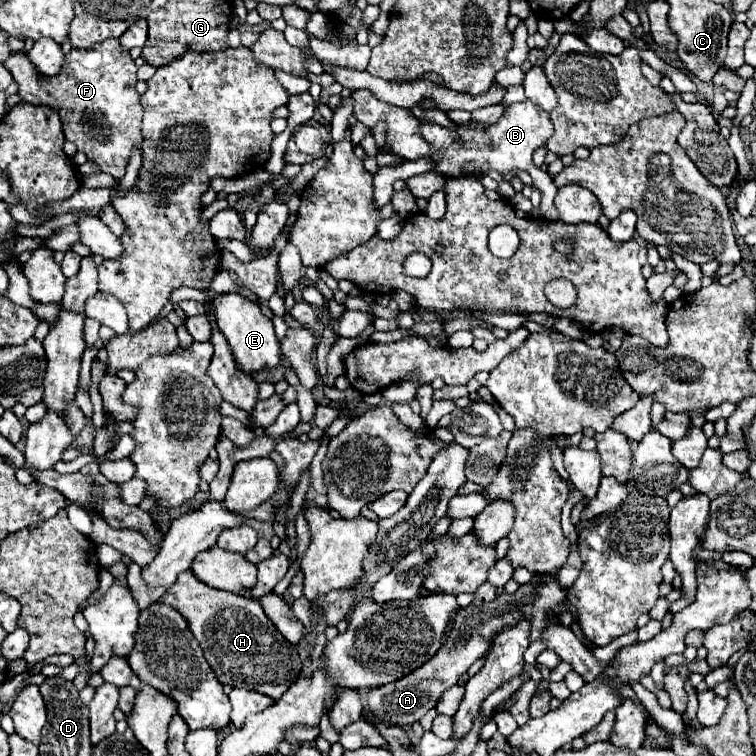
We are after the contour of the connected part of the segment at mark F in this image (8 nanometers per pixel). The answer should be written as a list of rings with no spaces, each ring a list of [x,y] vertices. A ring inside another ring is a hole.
[[[107,39],[89,51],[71,49],[61,73],[53,77],[41,75],[21,51],[13,51],[9,59],[5,59],[5,67],[19,85],[19,97],[25,103],[47,105],[55,109],[65,123],[67,141],[73,141],[89,161],[101,167],[103,173],[123,179],[131,153],[135,149],[141,151],[143,145],[143,109],[135,89],[137,65],[129,51],[119,45],[119,39]]]

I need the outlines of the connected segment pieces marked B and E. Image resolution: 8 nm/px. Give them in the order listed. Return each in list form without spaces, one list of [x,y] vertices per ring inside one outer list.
[[[523,101],[523,103],[513,103],[505,109],[503,117],[491,125],[491,127],[473,127],[473,121],[469,123],[469,127],[459,127],[459,137],[461,143],[453,141],[451,143],[451,133],[439,125],[433,123],[423,123],[421,125],[421,135],[425,139],[429,139],[429,143],[439,151],[437,155],[429,155],[431,159],[437,161],[437,173],[445,175],[445,177],[469,177],[471,171],[481,171],[487,173],[489,169],[499,171],[499,173],[507,173],[511,169],[523,169],[533,177],[533,185],[543,193],[541,199],[541,215],[549,221],[557,219],[557,209],[553,205],[557,187],[553,185],[551,177],[547,173],[543,173],[539,167],[533,165],[533,151],[543,147],[547,143],[547,139],[553,135],[553,123],[549,119],[549,113],[541,111],[537,105]]]
[[[225,293],[219,295],[215,301],[215,317],[217,317],[217,325],[221,329],[221,333],[227,337],[237,369],[243,371],[245,375],[253,375],[257,371],[263,369],[273,369],[279,365],[279,357],[281,357],[281,343],[275,337],[275,329],[271,319],[267,319],[259,305],[241,297],[239,293]]]

